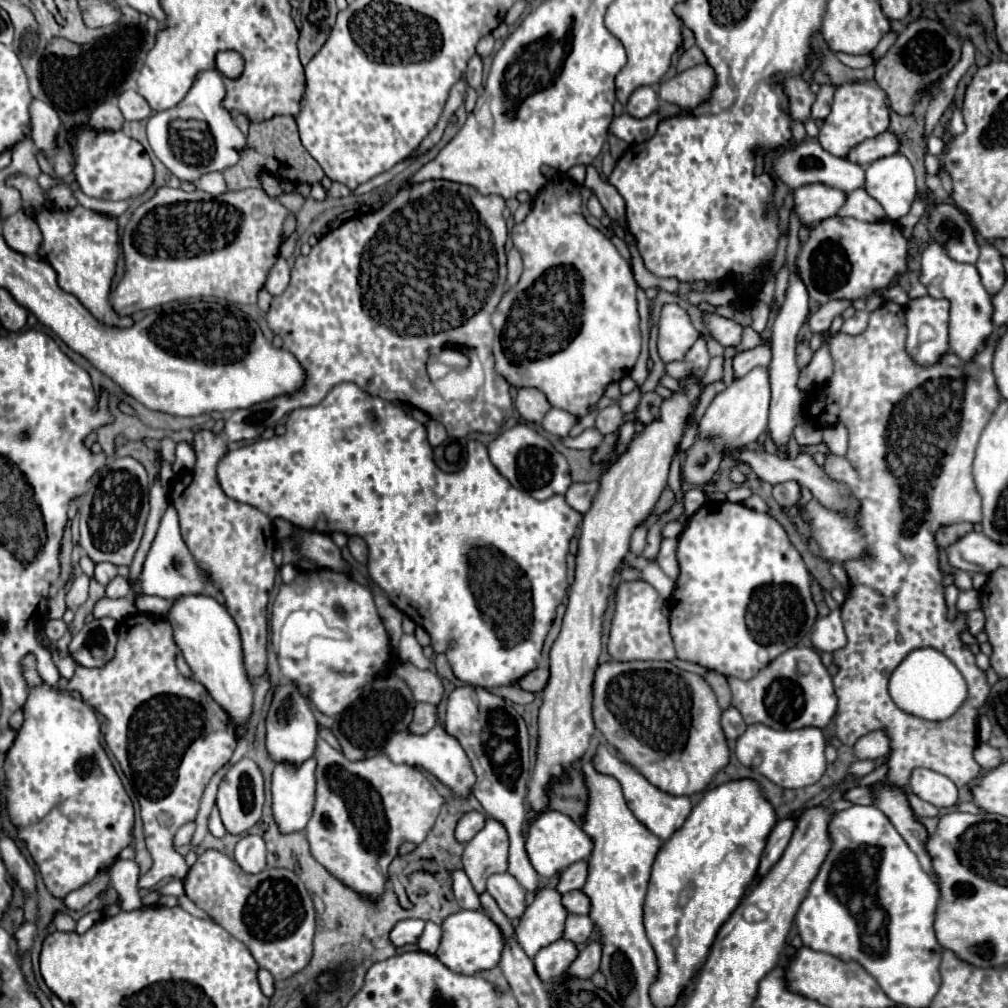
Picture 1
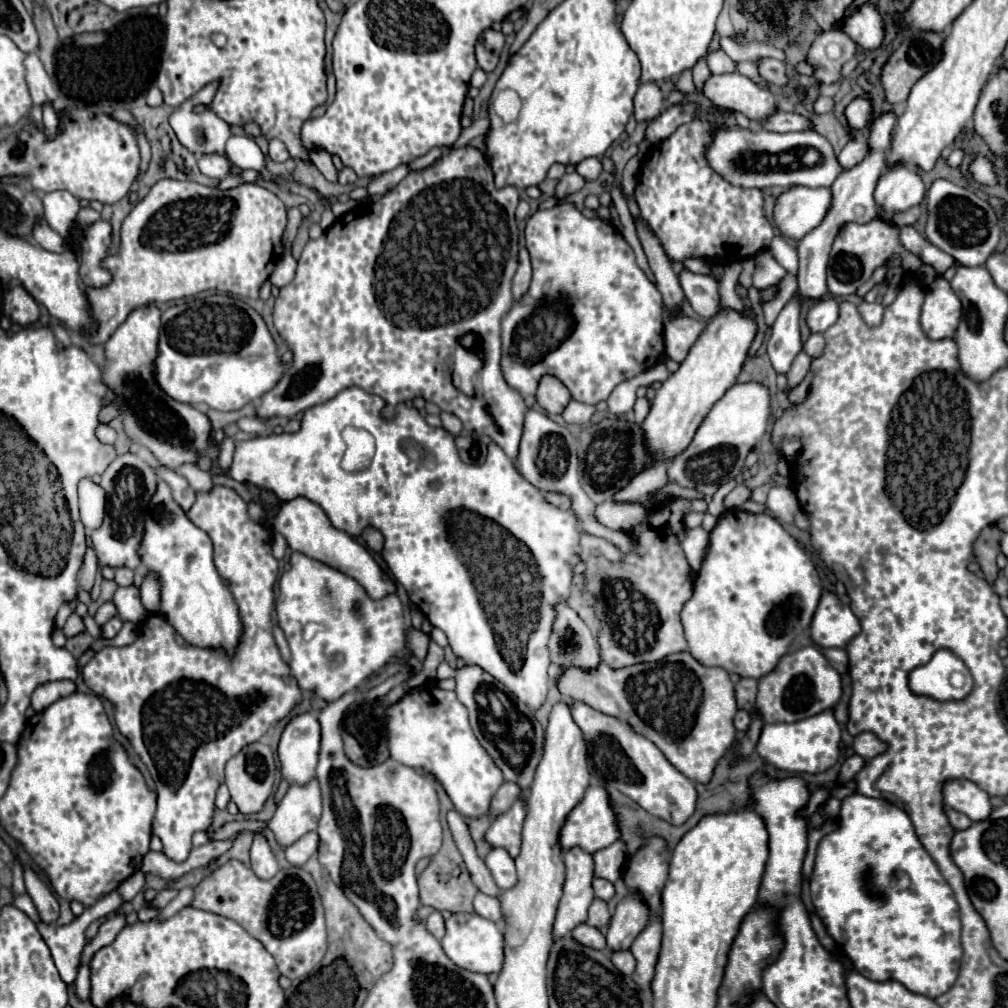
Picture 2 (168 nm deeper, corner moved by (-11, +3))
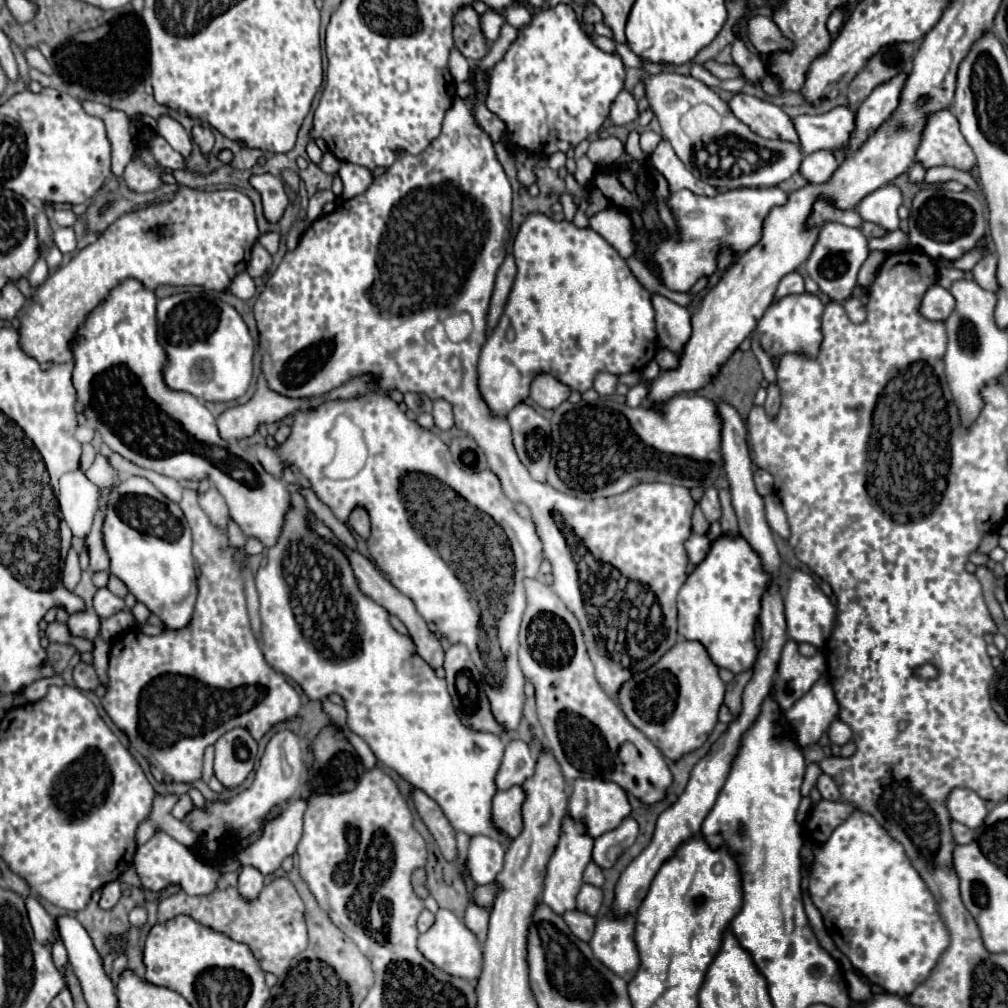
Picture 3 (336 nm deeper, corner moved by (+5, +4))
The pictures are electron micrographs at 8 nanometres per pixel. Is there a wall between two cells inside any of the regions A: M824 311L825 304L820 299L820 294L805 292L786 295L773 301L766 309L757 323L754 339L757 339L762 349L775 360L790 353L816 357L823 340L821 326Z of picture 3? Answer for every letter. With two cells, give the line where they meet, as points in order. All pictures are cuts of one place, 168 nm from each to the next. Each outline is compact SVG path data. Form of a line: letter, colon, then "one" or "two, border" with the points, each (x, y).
A: one

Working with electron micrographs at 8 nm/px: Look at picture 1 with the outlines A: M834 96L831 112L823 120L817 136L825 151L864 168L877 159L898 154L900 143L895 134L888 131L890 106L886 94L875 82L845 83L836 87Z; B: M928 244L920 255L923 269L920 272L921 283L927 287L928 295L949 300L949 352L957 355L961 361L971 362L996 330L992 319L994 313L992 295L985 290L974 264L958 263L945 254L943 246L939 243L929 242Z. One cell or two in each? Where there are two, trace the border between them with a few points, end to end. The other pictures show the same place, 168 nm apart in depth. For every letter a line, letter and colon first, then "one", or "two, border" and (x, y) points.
A: two, border (887, 130), (883, 130), (874, 136), (858, 142), (846, 153), (844, 158)
B: one

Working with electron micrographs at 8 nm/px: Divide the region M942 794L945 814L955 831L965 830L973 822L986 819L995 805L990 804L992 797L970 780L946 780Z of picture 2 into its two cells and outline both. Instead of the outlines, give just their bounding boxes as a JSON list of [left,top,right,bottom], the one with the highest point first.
[[942,779,993,822],[945,807,973,831]]

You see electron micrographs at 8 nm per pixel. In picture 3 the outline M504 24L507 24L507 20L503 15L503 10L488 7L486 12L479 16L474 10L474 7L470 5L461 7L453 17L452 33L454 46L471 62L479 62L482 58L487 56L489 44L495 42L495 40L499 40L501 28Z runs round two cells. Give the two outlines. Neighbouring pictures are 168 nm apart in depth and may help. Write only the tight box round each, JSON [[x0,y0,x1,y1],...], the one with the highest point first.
[[453,7,489,62],[479,7,507,43]]

